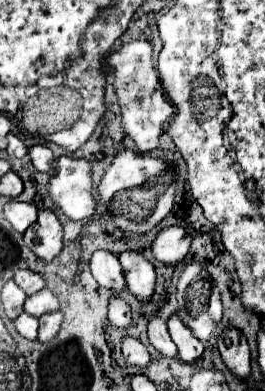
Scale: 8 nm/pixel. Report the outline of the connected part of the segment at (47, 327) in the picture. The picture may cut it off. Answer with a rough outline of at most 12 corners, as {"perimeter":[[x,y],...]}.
{"perimeter":[[61,311],[39,319],[39,339],[49,341],[59,333]]}

